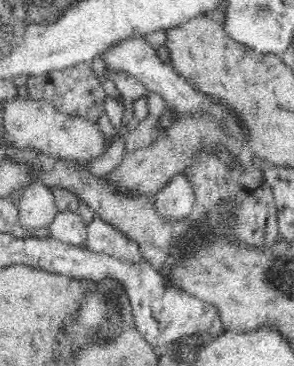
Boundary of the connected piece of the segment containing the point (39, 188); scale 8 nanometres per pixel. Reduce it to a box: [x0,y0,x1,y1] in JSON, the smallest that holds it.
[16,181,58,230]

